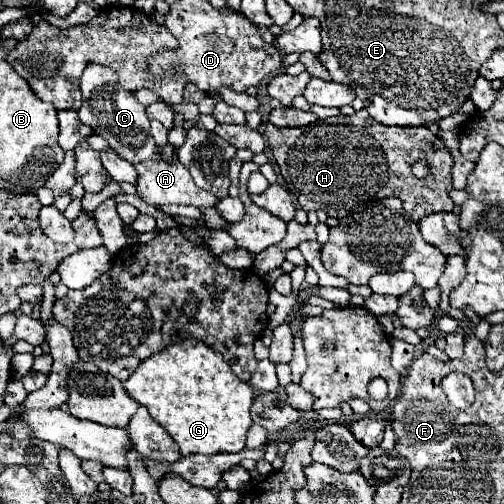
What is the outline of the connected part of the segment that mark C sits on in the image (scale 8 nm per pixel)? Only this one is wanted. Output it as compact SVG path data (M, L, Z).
M89 63L81 75L81 95L83 105L77 111L79 119L93 127L95 135L101 135L109 145L129 163L141 163L155 155L157 145L153 143L153 135L149 131L149 119L145 115L145 105L141 105L133 93L123 91L119 85L117 73L109 67L101 67L99 63Z

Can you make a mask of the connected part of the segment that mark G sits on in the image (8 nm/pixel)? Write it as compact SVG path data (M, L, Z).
M185 339L169 349L159 351L157 355L147 357L139 363L139 367L133 371L133 375L123 383L125 391L143 407L147 407L149 415L173 437L173 441L179 445L181 455L215 455L215 453L237 453L245 447L245 435L251 427L251 403L253 403L253 387L249 383L243 383L235 377L229 363L213 351L207 343L201 343L199 339Z

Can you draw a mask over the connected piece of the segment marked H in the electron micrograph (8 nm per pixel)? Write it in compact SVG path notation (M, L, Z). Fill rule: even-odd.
M361 109L361 111L355 111L351 117L337 115L329 119L319 119L309 127L291 129L291 127L275 127L267 123L263 135L265 135L267 147L271 149L279 165L279 173L283 175L287 189L299 199L305 211L323 209L327 215L341 219L357 203L363 203L369 199L385 199L385 197L399 197L403 201L405 211L415 221L419 221L429 213L453 211L453 201L449 197L453 157L445 149L443 139L439 135L433 135L425 127L387 127L377 123L365 109ZM417 161L425 161L429 165L431 173L425 179L417 179L411 173L411 165Z

